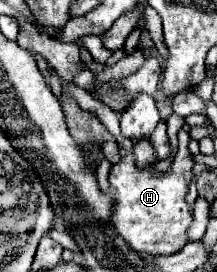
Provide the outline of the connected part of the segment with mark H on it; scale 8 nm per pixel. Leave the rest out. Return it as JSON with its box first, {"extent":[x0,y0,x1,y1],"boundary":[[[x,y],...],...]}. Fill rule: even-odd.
{"extent":[68,83,194,256],"boundary":[[[74,83],[68,85],[68,91],[83,110],[97,114],[102,124],[118,140],[120,147],[127,151],[126,156],[122,156],[122,160],[118,164],[114,164],[110,170],[110,186],[114,188],[112,226],[116,228],[116,232],[140,254],[170,256],[170,254],[180,252],[180,248],[188,242],[186,230],[192,224],[192,208],[186,204],[186,194],[188,194],[188,186],[192,182],[194,156],[188,150],[186,130],[178,132],[178,152],[172,160],[172,166],[164,174],[152,166],[142,170],[142,168],[136,168],[133,142],[121,134],[118,115]],[[184,168],[188,168],[188,184],[184,180]]]}

